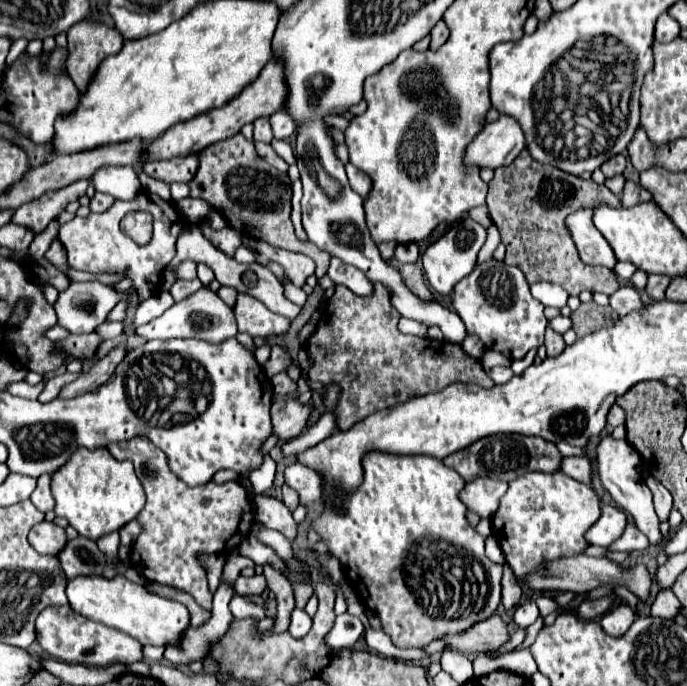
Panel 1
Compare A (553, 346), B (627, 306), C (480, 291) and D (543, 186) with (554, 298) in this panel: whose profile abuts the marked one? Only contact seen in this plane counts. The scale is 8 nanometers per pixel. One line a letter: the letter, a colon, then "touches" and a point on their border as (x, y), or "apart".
A: apart
B: apart
C: touches (535, 297)
D: touches (552, 283)

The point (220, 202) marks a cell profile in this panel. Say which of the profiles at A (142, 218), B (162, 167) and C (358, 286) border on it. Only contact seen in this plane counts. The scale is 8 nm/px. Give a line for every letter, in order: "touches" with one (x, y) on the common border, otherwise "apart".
A: apart
B: touches (196, 169)
C: touches (328, 265)

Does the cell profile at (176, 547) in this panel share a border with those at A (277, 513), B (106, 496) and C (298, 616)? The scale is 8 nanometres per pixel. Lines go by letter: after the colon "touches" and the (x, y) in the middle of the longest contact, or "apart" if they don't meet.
A: touches (252, 508)
B: touches (136, 474)
C: apart

